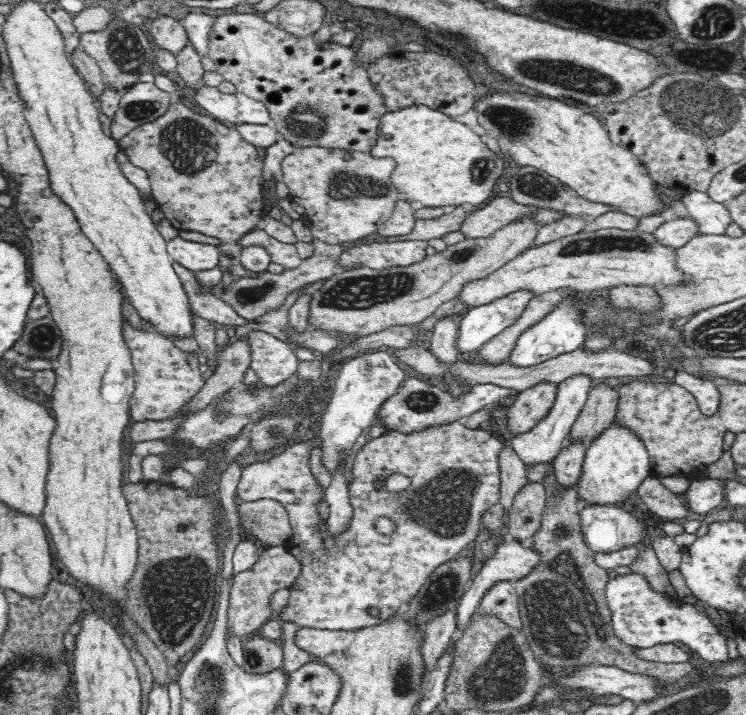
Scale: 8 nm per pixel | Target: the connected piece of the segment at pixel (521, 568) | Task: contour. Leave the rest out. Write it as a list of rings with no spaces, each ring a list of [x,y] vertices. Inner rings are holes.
[[[510,535],[504,537],[496,545],[493,554],[483,562],[479,572],[474,575],[467,590],[460,597],[456,608],[456,615],[458,615],[457,632],[467,627],[468,621],[471,619],[471,616],[477,612],[484,594],[486,594],[490,588],[494,588],[494,586],[500,584],[500,582],[518,582],[518,580],[526,578],[538,564],[540,564],[540,549],[536,549],[534,544],[526,545],[526,543],[522,543],[520,539],[516,539],[516,537]]]

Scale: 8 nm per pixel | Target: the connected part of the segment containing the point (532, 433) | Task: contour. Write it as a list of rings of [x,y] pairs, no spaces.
[[[574,374],[566,381],[557,384],[557,398],[548,415],[540,422],[536,423],[534,429],[518,434],[508,440],[514,451],[524,461],[528,463],[552,462],[553,458],[562,450],[562,446],[571,434],[571,429],[575,420],[583,410],[584,404],[592,390],[593,377],[588,374]]]

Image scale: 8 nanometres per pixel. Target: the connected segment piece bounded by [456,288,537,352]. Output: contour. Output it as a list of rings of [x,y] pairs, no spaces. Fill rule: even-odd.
[[[521,288],[492,302],[466,309],[459,323],[456,348],[459,352],[482,348],[494,336],[510,328],[536,295],[528,288]]]

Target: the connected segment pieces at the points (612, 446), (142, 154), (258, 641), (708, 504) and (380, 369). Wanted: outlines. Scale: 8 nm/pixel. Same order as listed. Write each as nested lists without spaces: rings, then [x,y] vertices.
[[[616,420],[607,427],[587,446],[583,470],[578,482],[578,495],[584,505],[623,506],[631,498],[636,497],[640,483],[652,474],[648,450],[642,438],[632,428],[616,423]]]
[[[178,99],[168,105],[162,116],[135,128],[118,140],[118,144],[134,165],[147,172],[151,196],[175,229],[216,236],[223,242],[219,249],[240,256],[242,246],[237,244],[237,240],[256,228],[258,219],[266,215],[266,201],[260,185],[263,164],[253,144],[244,140],[233,126],[194,111]]]
[[[254,635],[243,643],[242,669],[250,675],[266,674],[277,670],[283,661],[279,641]]]
[[[700,475],[691,479],[686,490],[686,508],[688,513],[696,516],[710,514],[717,507],[723,507],[724,494],[728,479],[711,478]]]
[[[368,350],[360,352],[341,362],[342,368],[336,381],[330,386],[334,392],[326,412],[321,415],[322,428],[319,433],[324,451],[324,462],[332,472],[340,455],[345,456],[354,448],[357,438],[372,429],[376,420],[376,410],[380,404],[394,396],[405,382],[406,374],[390,357],[386,350]]]

